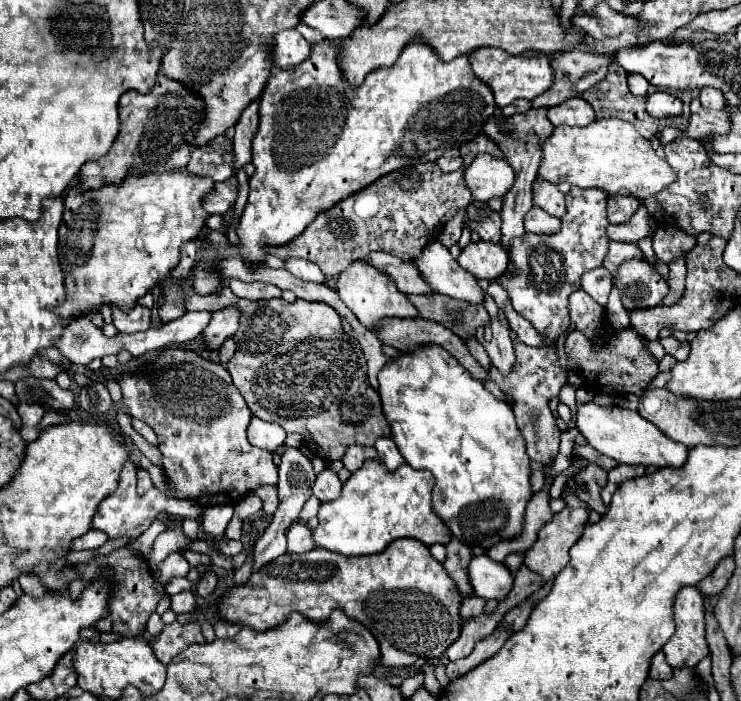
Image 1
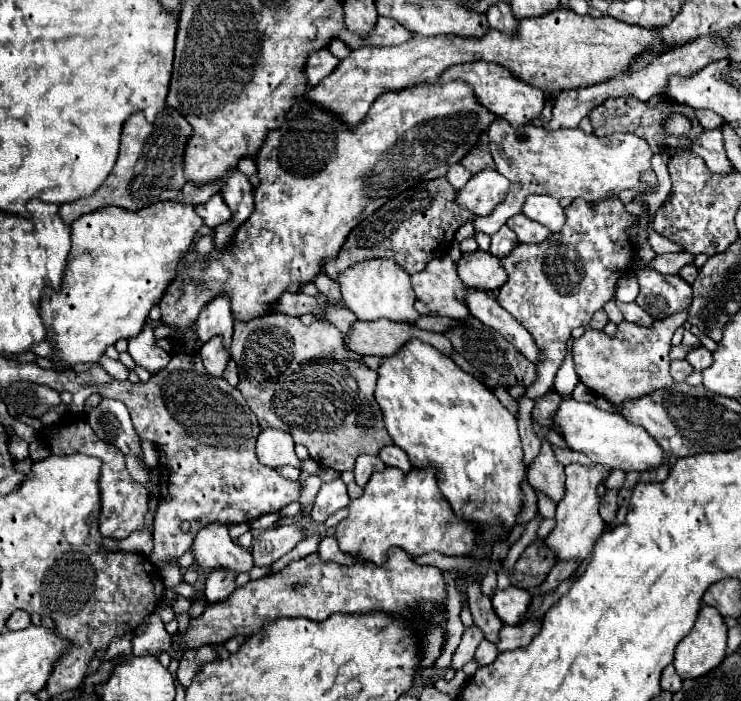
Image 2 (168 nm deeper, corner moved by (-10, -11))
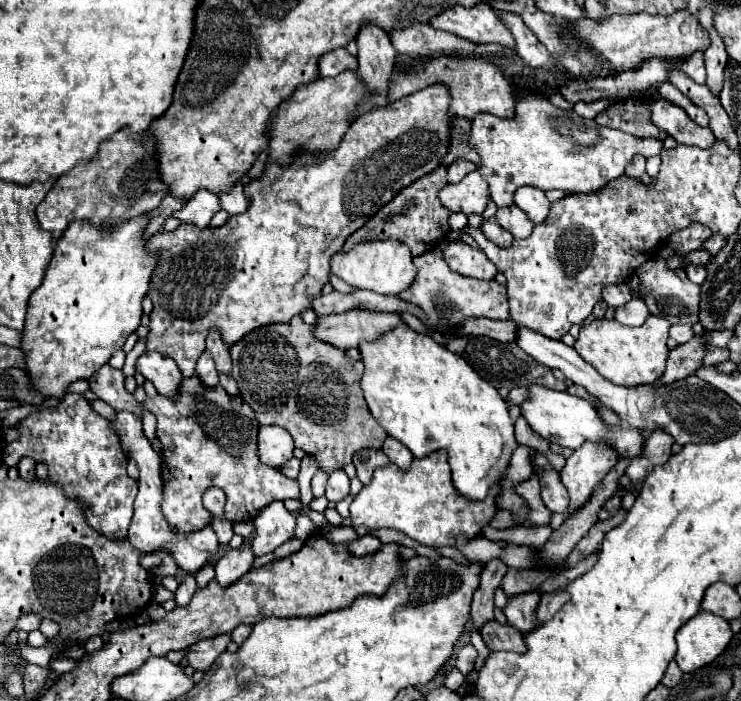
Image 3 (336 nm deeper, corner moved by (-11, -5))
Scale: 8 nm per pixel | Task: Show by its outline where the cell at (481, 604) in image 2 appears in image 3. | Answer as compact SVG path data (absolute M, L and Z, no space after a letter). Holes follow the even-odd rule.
M488 620L480 626L480 634L490 650L512 650L524 652L524 634L510 624L500 624L498 620Z

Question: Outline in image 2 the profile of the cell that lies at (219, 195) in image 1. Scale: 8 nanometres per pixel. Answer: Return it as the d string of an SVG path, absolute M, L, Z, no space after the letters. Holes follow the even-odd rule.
M219 194L211 196L205 204L195 206L195 210L209 228L215 228L215 226L219 226L231 218L231 210L227 208L227 204L223 202L223 198Z

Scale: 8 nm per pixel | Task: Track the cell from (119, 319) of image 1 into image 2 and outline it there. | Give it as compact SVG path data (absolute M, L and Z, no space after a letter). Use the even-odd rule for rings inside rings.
M145 324L145 328L139 332L139 336L129 338L129 354L149 374L155 374L155 372L163 370L163 366L167 366L169 360L171 360L171 354L167 354L165 350L161 350L155 344L151 324Z

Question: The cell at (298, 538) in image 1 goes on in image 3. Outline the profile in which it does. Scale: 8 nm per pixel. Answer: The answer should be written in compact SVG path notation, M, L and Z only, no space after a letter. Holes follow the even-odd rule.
M362 536L362 538L356 538L348 544L348 550L356 556L364 556L364 554L370 554L370 552L376 552L378 548L382 546L382 542L376 538L376 536Z

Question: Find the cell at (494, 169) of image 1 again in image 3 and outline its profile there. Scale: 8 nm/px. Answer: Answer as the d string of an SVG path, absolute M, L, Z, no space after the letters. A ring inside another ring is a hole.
M480 170L470 172L464 176L458 184L448 184L444 190L440 190L440 202L448 206L452 212L464 212L468 214L482 214L488 206L490 192L488 182L480 174Z

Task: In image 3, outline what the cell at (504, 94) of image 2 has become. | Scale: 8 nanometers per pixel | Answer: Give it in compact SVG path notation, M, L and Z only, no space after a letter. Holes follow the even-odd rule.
M440 56L440 58L432 58L432 62L424 62L424 66L420 66L420 70L412 70L412 74L408 74L408 78L396 78L396 82L392 82L390 92L388 92L388 102L396 102L406 94L412 94L416 90L422 90L426 86L432 86L436 82L444 82L446 86L450 86L450 94L452 94L452 110L456 116L462 118L474 118L478 112L490 112L498 118L514 118L516 116L516 102L518 102L518 94L516 94L516 86L512 84L510 78L504 76L504 72L490 62L478 60L478 58L448 58L448 56Z

